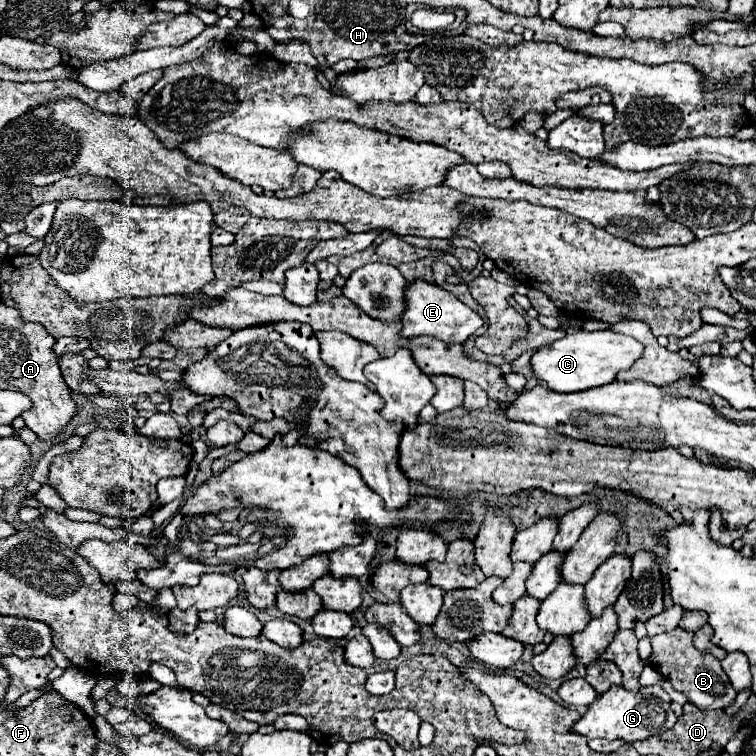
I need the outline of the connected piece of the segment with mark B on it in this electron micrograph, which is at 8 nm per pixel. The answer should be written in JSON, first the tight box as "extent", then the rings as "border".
{"extent":[652,628,736,710],"border":[[[674,628],[672,632],[660,634],[652,638],[652,666],[658,668],[658,672],[670,680],[670,684],[682,692],[690,704],[694,704],[700,710],[724,710],[728,708],[734,698],[736,690],[732,684],[728,684],[726,672],[720,668],[720,660],[704,654],[694,648],[692,644],[692,632],[686,632],[682,628]]]}

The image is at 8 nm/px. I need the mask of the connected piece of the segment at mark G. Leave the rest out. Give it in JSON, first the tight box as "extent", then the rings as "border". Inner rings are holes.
{"extent":[572,686,676,744],"border":[[[622,686],[610,688],[604,696],[598,696],[594,704],[588,706],[588,712],[580,718],[580,722],[572,728],[572,732],[582,734],[586,738],[606,738],[606,740],[624,740],[628,744],[636,740],[646,740],[650,736],[662,734],[676,724],[676,716],[670,710],[670,704],[656,698],[644,696],[640,692],[628,692]]]}

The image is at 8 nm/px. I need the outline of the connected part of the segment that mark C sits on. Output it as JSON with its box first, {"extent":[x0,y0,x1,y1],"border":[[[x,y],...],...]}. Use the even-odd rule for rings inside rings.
{"extent":[532,330,644,392],"border":[[[612,330],[606,332],[568,332],[564,338],[536,350],[532,356],[534,374],[544,380],[554,392],[582,392],[588,388],[604,386],[616,380],[620,370],[628,370],[644,352],[644,346],[632,336],[618,334]]]}

